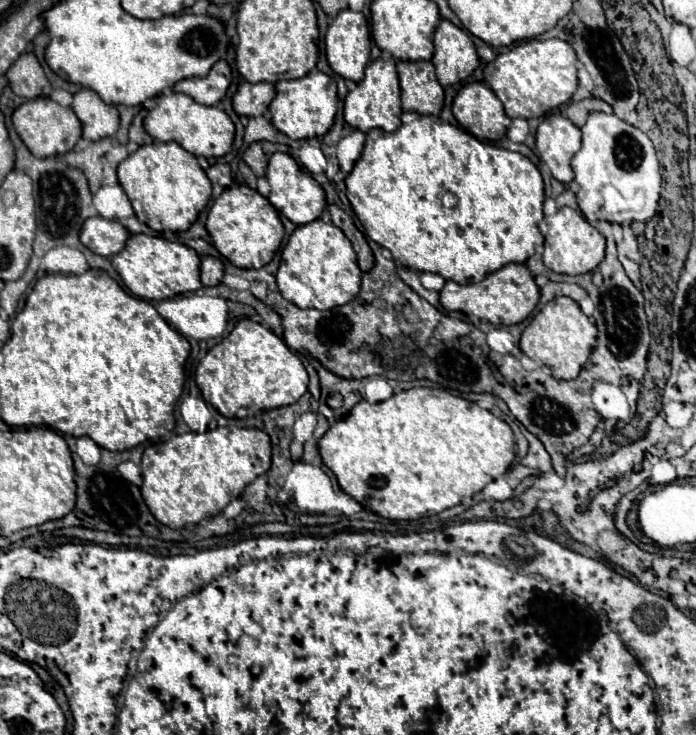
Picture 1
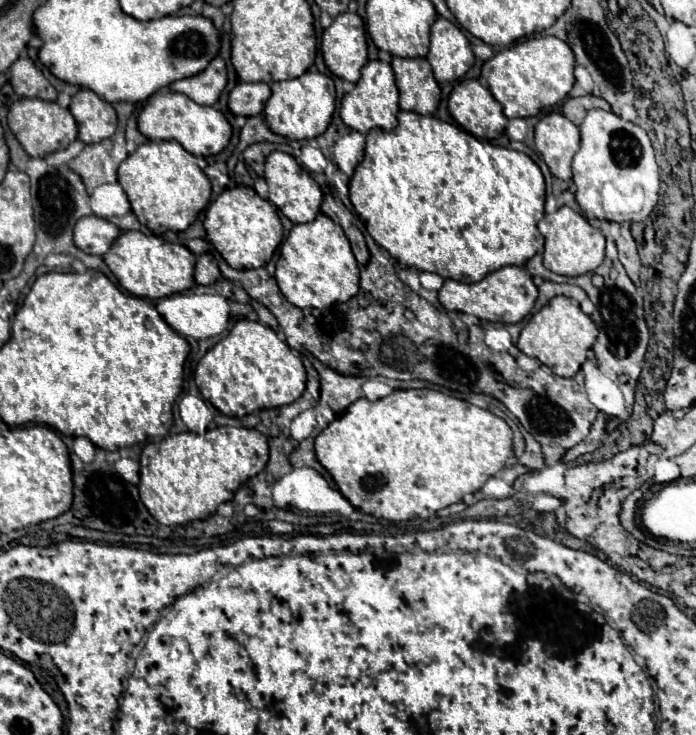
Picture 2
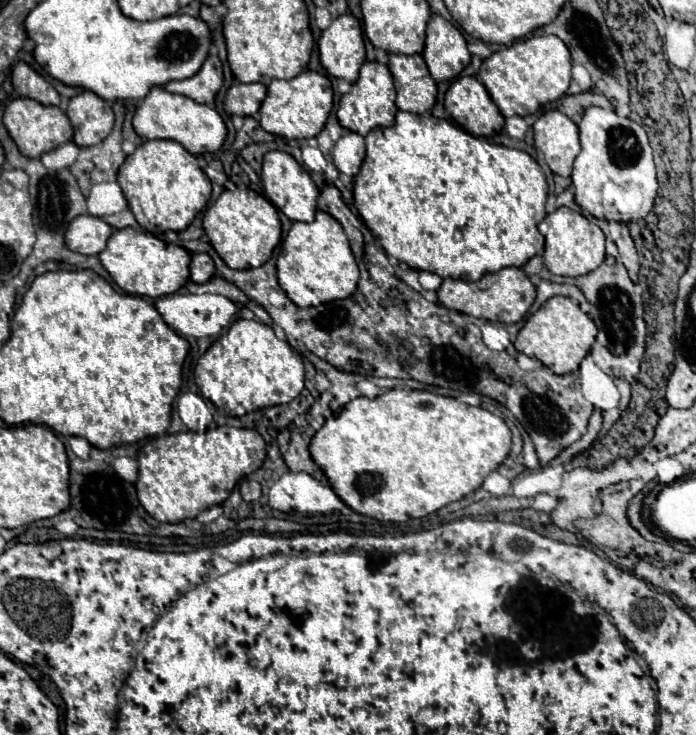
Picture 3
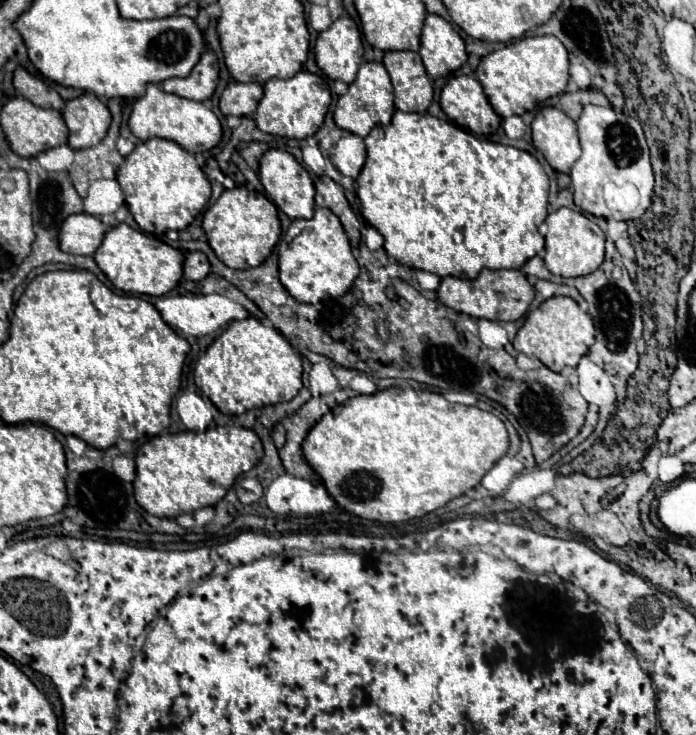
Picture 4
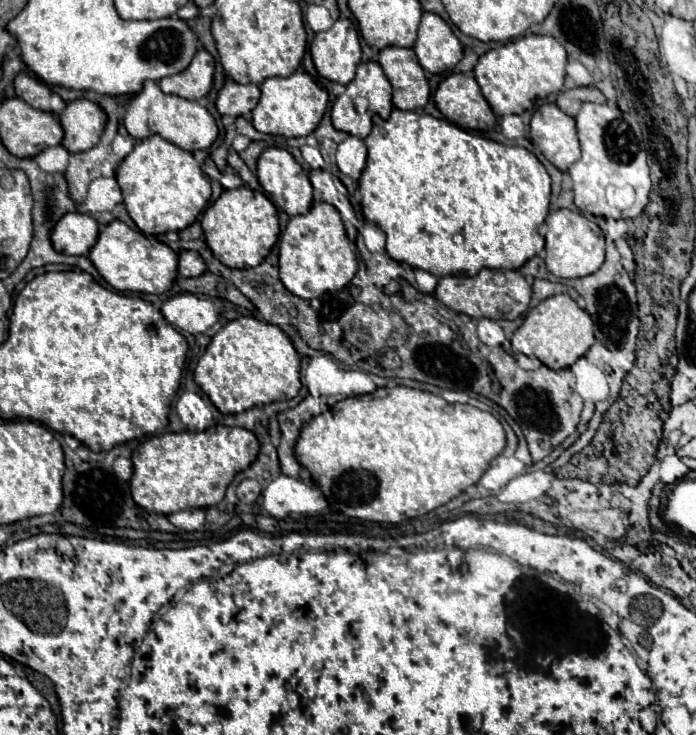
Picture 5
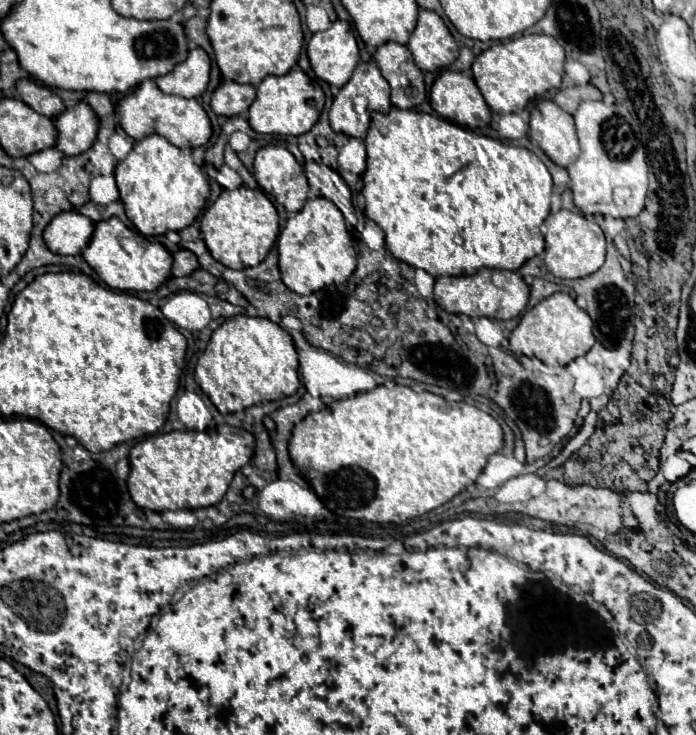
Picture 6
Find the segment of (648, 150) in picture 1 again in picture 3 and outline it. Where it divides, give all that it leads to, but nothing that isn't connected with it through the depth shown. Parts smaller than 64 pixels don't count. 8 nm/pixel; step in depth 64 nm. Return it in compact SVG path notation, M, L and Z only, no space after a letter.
M596 106L586 108L584 118L578 128L580 128L582 152L574 160L574 170L572 170L576 204L584 212L592 214L594 218L606 218L606 220L616 220L616 222L630 222L630 220L644 218L652 210L654 196L658 190L656 168L652 162L652 148L648 144L648 136L644 128L630 118L618 116L614 110L604 110Z

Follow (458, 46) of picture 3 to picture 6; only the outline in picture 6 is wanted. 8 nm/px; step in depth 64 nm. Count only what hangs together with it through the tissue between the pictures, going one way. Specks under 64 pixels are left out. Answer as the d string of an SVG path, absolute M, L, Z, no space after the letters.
M420 10L416 28L408 40L408 50L420 70L442 70L458 58L458 46L444 20L432 10Z

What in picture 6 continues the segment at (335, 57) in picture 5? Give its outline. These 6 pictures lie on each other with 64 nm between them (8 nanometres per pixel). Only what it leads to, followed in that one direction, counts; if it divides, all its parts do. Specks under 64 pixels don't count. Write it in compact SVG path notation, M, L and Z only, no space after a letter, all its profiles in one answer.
M336 20L324 32L316 32L306 52L314 74L338 88L350 80L360 58L352 26L344 20Z

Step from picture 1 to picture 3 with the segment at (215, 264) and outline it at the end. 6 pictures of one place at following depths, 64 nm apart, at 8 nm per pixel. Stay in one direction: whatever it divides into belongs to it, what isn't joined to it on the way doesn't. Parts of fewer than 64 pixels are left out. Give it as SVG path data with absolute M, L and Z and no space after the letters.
M192 254L192 260L190 260L190 280L192 282L208 282L210 276L214 274L214 262L208 254Z

